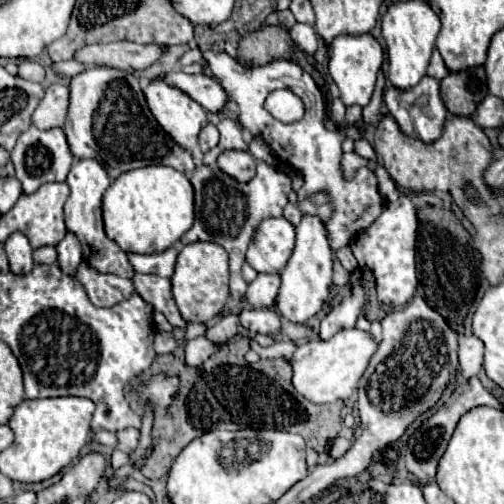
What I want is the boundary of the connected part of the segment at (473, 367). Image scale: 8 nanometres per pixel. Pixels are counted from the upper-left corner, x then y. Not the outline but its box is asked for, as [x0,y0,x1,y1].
[459,335,483,379]

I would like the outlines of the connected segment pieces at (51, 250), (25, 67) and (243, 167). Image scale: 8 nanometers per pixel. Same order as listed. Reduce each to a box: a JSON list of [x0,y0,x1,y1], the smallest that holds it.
[[33,247,57,263],[19,61,45,83],[217,149,255,183]]

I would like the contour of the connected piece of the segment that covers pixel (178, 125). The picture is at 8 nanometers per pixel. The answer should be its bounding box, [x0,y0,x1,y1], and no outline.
[147,79,205,149]

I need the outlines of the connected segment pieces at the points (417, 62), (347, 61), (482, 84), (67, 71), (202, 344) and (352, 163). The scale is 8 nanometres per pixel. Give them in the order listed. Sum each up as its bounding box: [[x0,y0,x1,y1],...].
[[381,1,441,91],[329,35,383,107],[441,67,487,117],[53,59,87,77],[185,337,219,367],[341,153,375,179]]

